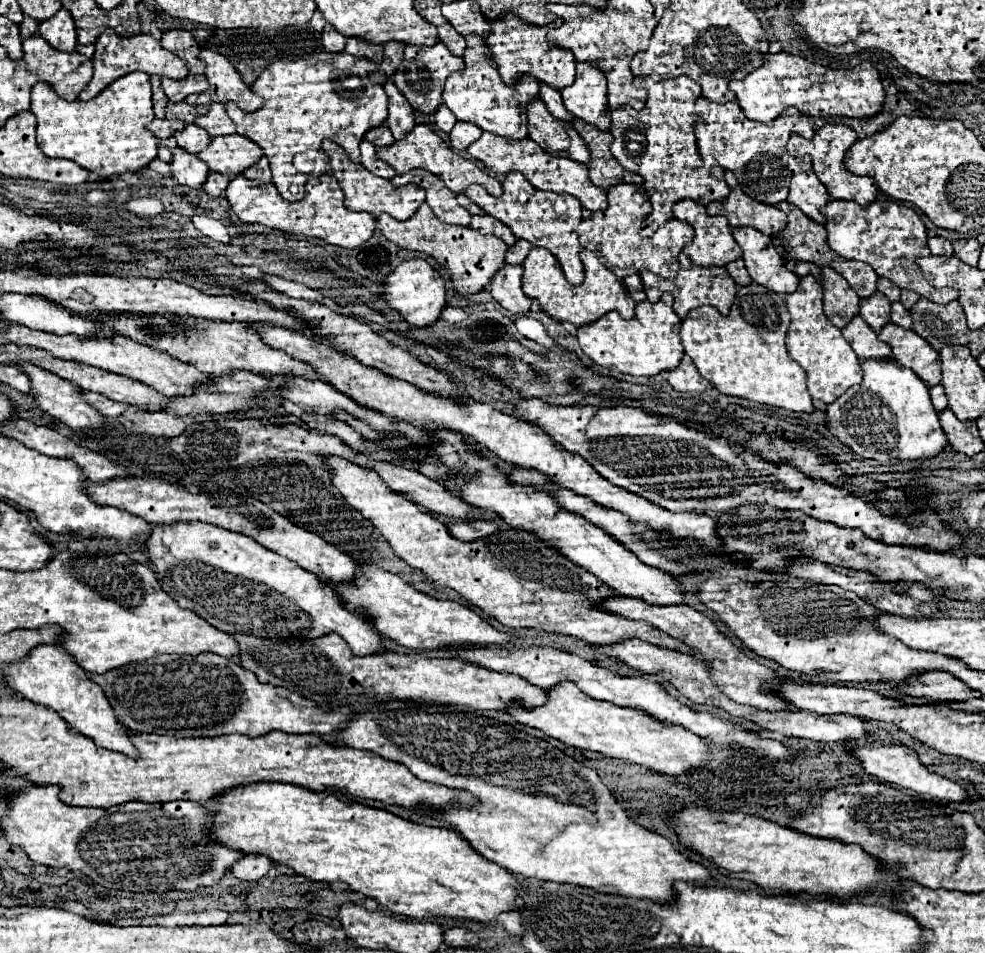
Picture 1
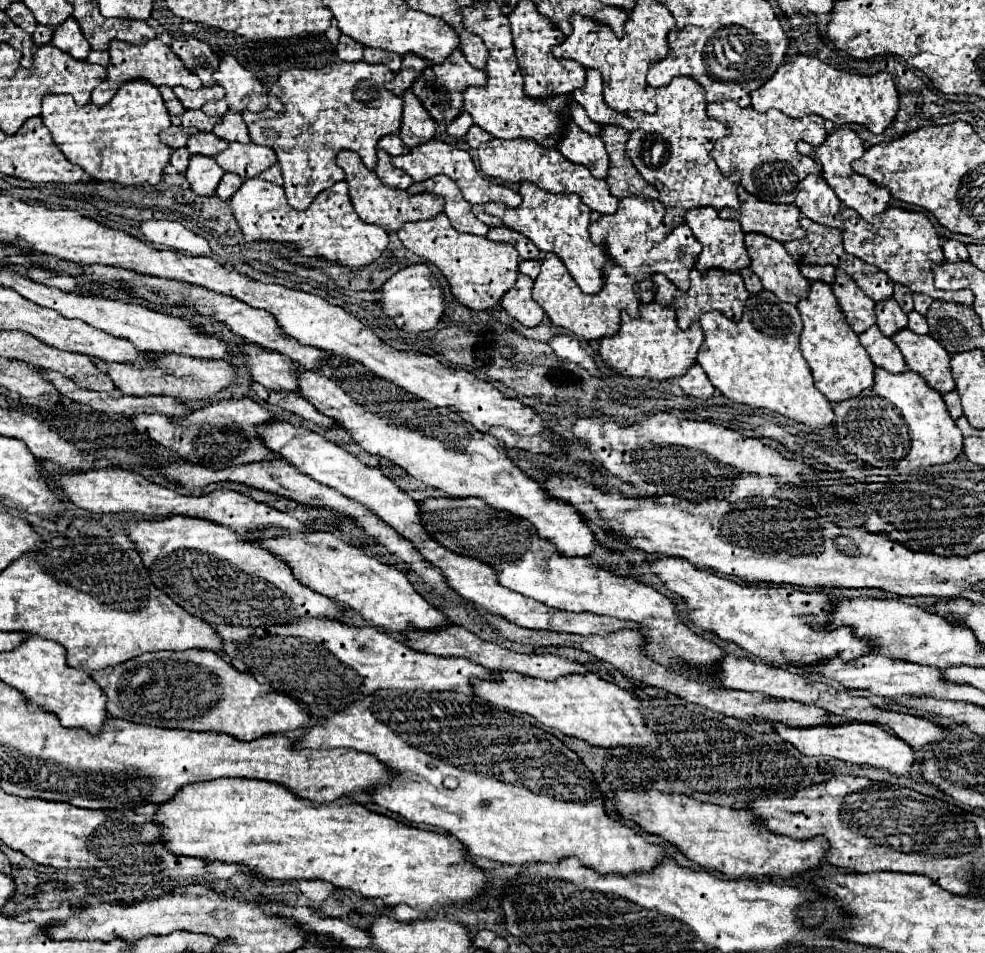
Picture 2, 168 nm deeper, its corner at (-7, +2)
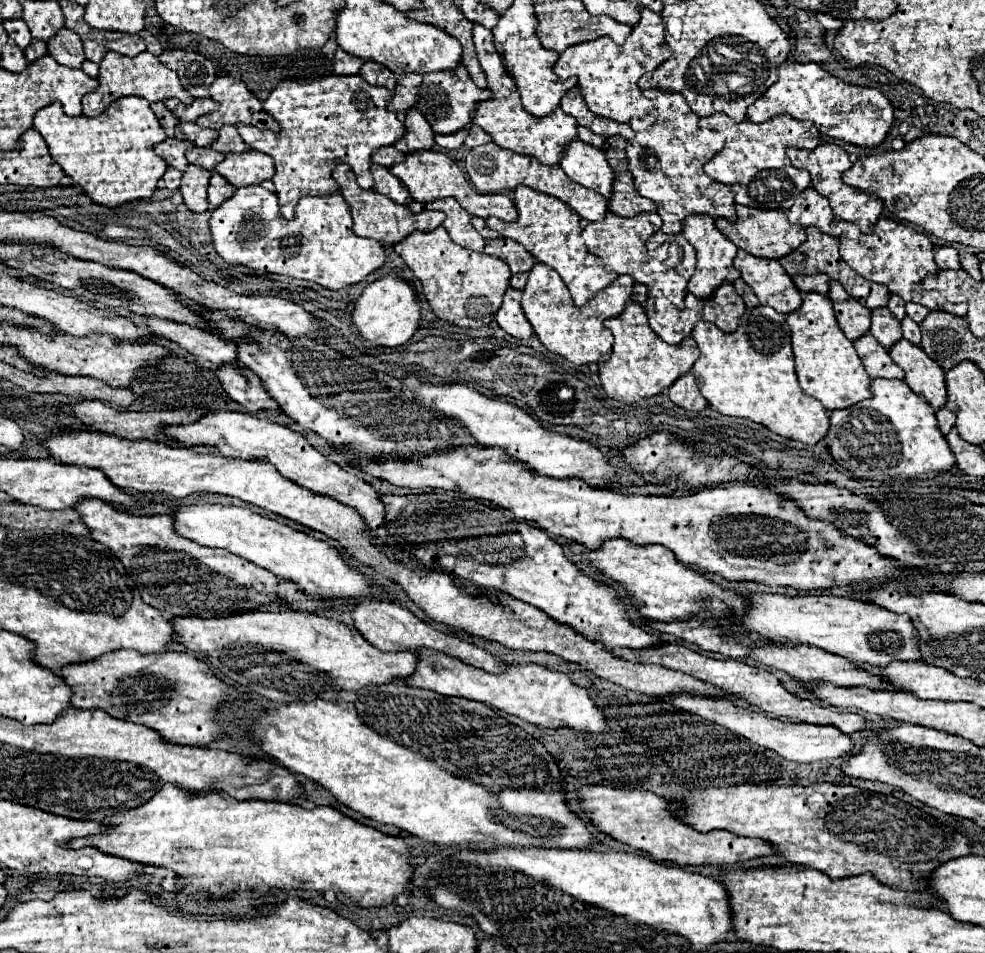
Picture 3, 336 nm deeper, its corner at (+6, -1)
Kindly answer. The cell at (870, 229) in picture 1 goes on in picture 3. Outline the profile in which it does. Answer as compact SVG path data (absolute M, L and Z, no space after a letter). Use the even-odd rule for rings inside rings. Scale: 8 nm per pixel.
M882 217L872 225L870 233L862 233L856 225L850 223L848 229L838 237L838 241L842 259L864 279L886 285L890 293L900 295L904 301L914 301L928 309L940 309L960 317L966 315L966 305L950 303L944 297L932 297L930 291L922 289L924 277L930 271L938 271L938 267L934 263L934 245L924 233L918 233L914 227Z

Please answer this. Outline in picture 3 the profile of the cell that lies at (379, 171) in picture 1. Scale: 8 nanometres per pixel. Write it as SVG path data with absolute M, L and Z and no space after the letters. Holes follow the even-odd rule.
M372 165L370 167L372 171L372 177L374 177L374 189L382 195L388 195L392 201L396 203L402 203L402 205L408 205L412 199L408 195L408 191L404 191L404 185L400 183L400 179L396 179L388 167L382 167L382 165Z

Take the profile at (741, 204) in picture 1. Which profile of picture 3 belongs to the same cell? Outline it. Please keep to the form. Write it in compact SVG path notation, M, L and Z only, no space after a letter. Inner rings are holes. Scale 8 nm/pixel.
M736 205L736 221L730 223L728 219L716 219L716 227L732 239L732 243L756 257L766 259L780 259L782 255L788 255L796 247L800 247L806 239L804 227L788 223L788 217L780 209L752 209L746 205Z

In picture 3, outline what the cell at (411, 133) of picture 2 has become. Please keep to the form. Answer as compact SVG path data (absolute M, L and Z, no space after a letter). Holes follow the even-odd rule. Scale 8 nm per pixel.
M408 109L402 115L404 121L404 137L398 139L394 143L396 149L400 149L402 153L412 153L412 151L420 151L420 149L432 149L434 147L434 131L430 127L430 123L420 115L418 109Z

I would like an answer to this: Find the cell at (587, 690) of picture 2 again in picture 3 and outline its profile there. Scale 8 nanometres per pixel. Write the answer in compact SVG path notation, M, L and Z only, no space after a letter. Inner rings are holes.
M418 649L418 655L420 655L420 667L416 667L416 675L412 675L412 679L406 679L408 685L420 689L432 689L438 691L440 695L472 699L492 709L500 709L510 715L516 715L538 727L550 727L550 729L568 727L574 731L594 731L594 733L602 733L606 729L606 719L600 707L596 707L588 691L576 685L566 673L552 671L542 665L508 665L506 673L494 675L494 673L486 673L484 669L472 667L456 657L448 657L444 653Z

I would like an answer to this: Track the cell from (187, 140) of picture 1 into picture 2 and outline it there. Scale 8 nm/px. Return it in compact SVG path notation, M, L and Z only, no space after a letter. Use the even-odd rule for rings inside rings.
M197 132L189 138L189 144L187 144L189 152L191 154L201 154L201 156L217 156L219 152L223 152L227 148L227 142L213 136L213 134L207 134L207 132Z

